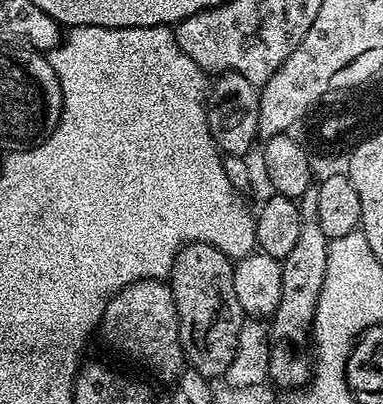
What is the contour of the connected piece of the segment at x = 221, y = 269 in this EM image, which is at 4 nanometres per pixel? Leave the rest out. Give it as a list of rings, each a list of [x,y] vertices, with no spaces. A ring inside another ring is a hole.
[[[209,243],[184,245],[171,266],[169,284],[179,318],[179,343],[190,370],[201,373],[208,381],[225,375],[245,324],[237,293],[233,293],[234,272],[232,260]]]

